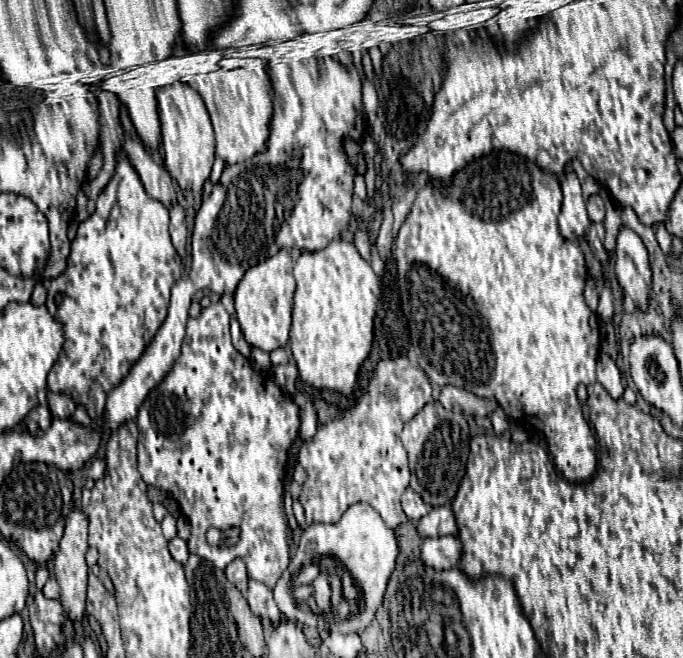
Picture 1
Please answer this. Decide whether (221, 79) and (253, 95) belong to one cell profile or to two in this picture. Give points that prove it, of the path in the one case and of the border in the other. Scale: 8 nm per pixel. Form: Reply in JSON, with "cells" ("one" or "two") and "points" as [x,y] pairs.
{"cells":"one","points":[[252,81]]}

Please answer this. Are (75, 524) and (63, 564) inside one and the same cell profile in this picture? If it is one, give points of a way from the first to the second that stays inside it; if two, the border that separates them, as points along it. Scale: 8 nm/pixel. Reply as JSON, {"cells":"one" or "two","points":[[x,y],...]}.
{"cells":"one","points":[[69,552],[66,564]]}

